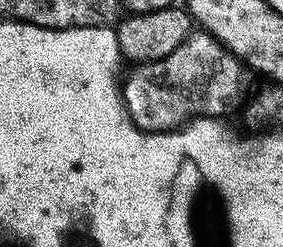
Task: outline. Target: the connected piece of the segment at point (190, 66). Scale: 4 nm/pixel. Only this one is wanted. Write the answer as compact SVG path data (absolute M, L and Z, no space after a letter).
M204 29L194 30L175 48L175 50L173 50L171 53L167 53L167 57L163 57L159 61L136 64L132 70L133 72L131 72L126 79L124 76L123 86L121 87L121 97L125 100L125 107L129 111L131 121L138 129L140 129L140 131L175 131L186 126L186 124L195 119L216 119L218 117L226 117L225 115L231 114L232 111L244 101L245 94L247 94L249 91L250 72L247 70L245 64L242 63L241 60L233 54L233 52L229 51L228 48L226 48L224 44L222 44L220 40L216 38L216 36L210 34Z

